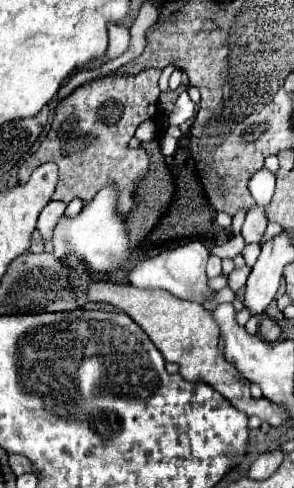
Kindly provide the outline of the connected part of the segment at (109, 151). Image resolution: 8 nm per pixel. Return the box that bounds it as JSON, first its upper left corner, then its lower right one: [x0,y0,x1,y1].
[20,68,160,202]

